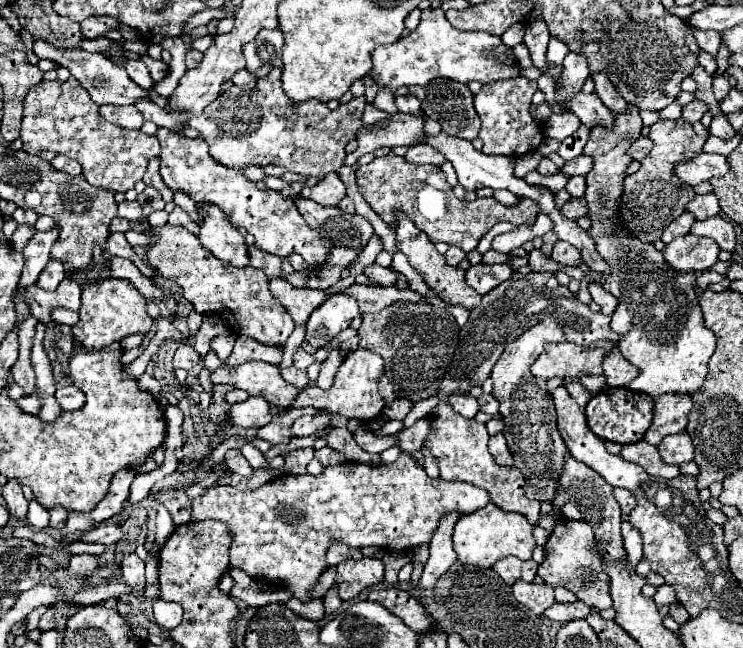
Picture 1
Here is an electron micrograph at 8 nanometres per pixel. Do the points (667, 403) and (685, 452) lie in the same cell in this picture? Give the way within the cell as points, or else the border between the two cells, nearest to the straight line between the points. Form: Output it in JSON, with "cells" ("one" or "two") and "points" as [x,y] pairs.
{"cells":"two","points":[[658,447],[660,445],[660,442],[662,442],[662,440],[666,436],[679,434],[680,432],[685,431]]}

